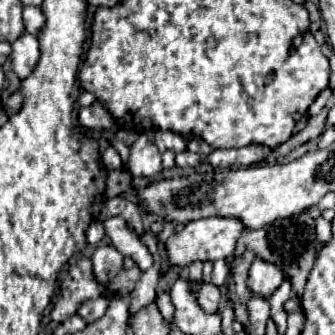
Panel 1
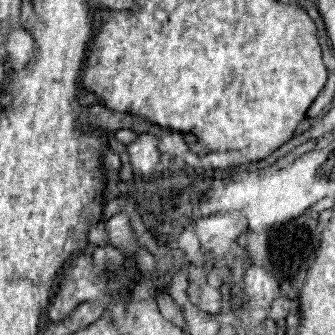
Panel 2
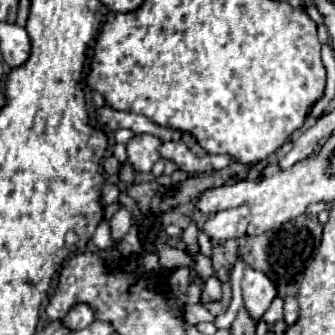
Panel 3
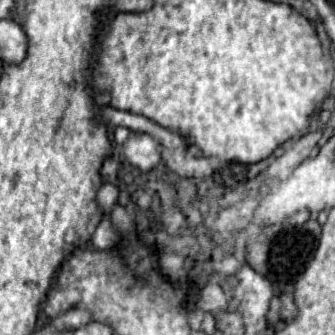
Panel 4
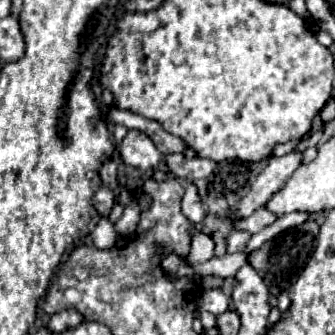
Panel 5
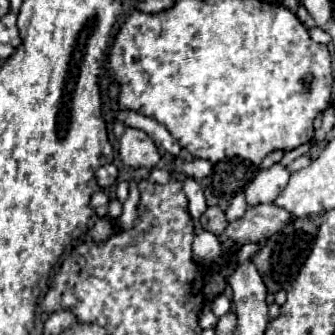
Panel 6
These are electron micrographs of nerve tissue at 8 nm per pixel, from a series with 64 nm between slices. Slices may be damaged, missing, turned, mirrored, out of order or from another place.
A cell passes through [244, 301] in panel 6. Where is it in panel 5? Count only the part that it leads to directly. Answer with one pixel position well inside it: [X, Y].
[251, 297]

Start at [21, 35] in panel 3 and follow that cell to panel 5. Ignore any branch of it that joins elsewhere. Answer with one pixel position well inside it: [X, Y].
[8, 43]

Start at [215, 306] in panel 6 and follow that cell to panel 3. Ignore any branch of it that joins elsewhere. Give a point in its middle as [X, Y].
[212, 292]

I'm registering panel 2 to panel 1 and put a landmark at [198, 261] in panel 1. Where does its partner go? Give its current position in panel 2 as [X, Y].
[198, 261]

